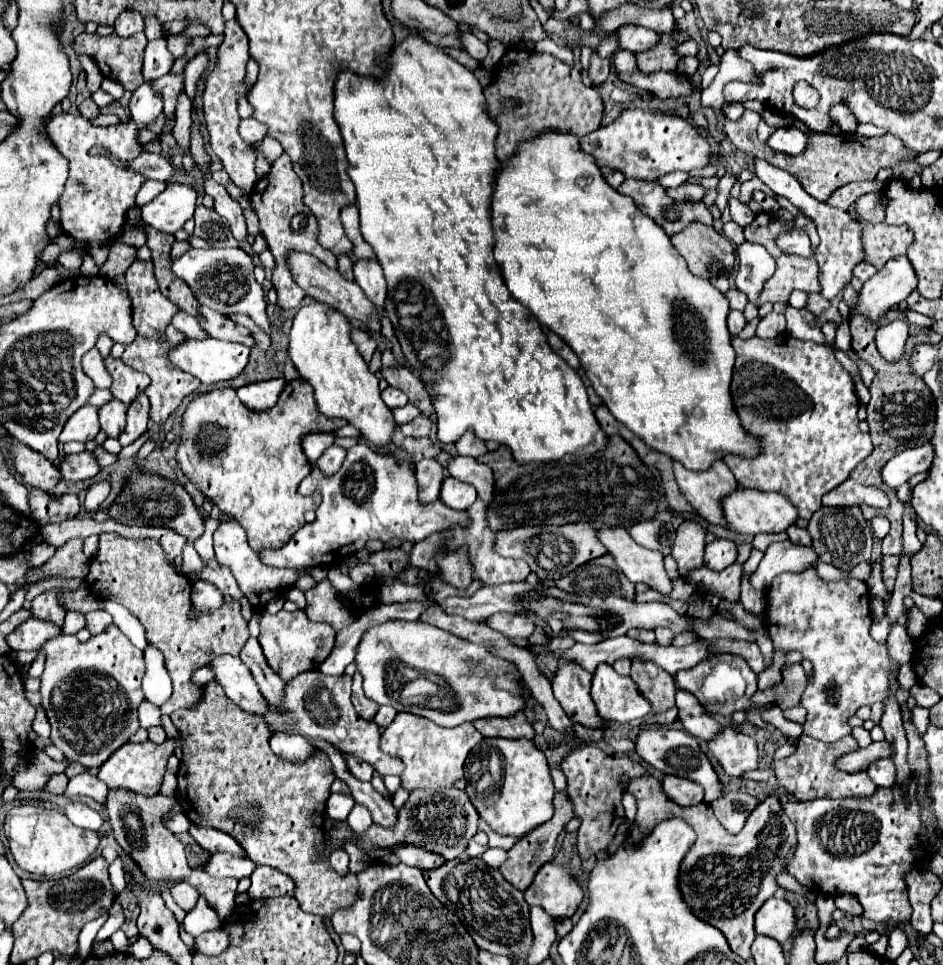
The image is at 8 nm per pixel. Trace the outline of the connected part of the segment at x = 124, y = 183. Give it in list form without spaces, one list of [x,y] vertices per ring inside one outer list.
[[[144,81],[144,85],[140,85],[130,99],[132,119],[128,123],[94,127],[82,115],[70,115],[70,113],[52,115],[52,119],[48,121],[48,135],[52,143],[70,161],[70,177],[66,181],[66,191],[60,197],[58,205],[62,213],[62,219],[60,219],[62,229],[76,241],[82,241],[82,243],[108,241],[108,239],[114,241],[116,235],[122,231],[126,211],[134,207],[134,197],[140,185],[146,181],[144,175],[114,165],[110,157],[90,155],[90,147],[102,145],[114,157],[122,161],[132,161],[134,157],[142,153],[142,145],[136,141],[138,133],[146,129],[150,123],[154,123],[154,119],[162,113],[162,105],[164,105],[162,97],[158,91],[152,89],[152,81]]]

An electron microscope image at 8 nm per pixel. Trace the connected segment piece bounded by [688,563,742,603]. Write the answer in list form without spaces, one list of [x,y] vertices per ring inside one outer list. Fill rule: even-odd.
[[[734,563],[728,569],[714,573],[708,567],[698,567],[688,571],[688,579],[702,585],[706,591],[722,595],[730,603],[740,603],[740,579],[742,579],[742,565]]]

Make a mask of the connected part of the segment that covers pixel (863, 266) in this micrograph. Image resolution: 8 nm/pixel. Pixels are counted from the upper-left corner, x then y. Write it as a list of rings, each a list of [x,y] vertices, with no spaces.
[[[858,263],[858,265],[854,267],[854,277],[858,277],[862,283],[868,281],[874,273],[876,273],[876,267],[870,265],[870,263]]]

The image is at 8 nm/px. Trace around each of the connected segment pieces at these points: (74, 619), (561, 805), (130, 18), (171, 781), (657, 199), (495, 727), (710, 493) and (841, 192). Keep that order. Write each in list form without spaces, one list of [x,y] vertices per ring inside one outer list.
[[[68,611],[68,613],[66,613],[66,619],[64,619],[64,625],[62,625],[62,633],[64,633],[64,635],[74,635],[74,633],[78,633],[80,629],[84,629],[84,625],[86,625],[84,613]]]
[[[560,791],[560,793],[554,795],[554,807],[556,807],[554,817],[552,817],[548,823],[536,827],[532,833],[528,833],[528,835],[522,837],[520,841],[516,841],[516,845],[508,851],[508,859],[506,859],[506,863],[500,867],[502,875],[504,875],[504,877],[514,885],[514,887],[518,887],[520,891],[524,891],[524,889],[532,883],[536,871],[538,871],[544,863],[552,861],[554,847],[556,847],[556,839],[558,839],[558,835],[564,831],[566,823],[574,817],[572,801],[568,799],[568,793],[566,793],[566,791]]]
[[[122,11],[122,13],[116,17],[114,31],[116,31],[120,37],[130,37],[130,35],[134,35],[134,33],[144,31],[142,15],[136,13],[136,11]]]
[[[168,771],[164,775],[164,783],[162,783],[162,795],[168,795],[168,797],[174,797],[176,793],[176,773],[174,771]]]
[[[624,179],[624,183],[618,187],[618,193],[630,195],[636,203],[636,207],[652,217],[668,237],[684,231],[688,223],[700,221],[702,225],[712,225],[712,213],[708,207],[700,203],[688,203],[688,201],[674,201],[666,195],[666,189],[658,185],[656,181],[640,181],[640,179]]]
[[[524,711],[516,713],[514,717],[500,719],[500,717],[490,717],[486,721],[488,727],[488,737],[506,737],[506,739],[534,739],[534,729],[528,723]]]
[[[716,461],[708,471],[688,471],[680,463],[674,463],[674,475],[680,491],[698,511],[698,515],[712,525],[722,525],[728,529],[720,501],[738,489],[738,481],[734,481],[734,475],[726,463]]]
[[[878,179],[860,181],[860,183],[848,183],[848,185],[840,187],[840,189],[836,189],[836,193],[828,199],[828,203],[832,207],[838,207],[838,209],[848,209],[860,195],[880,191],[880,189],[882,189],[882,183]]]

